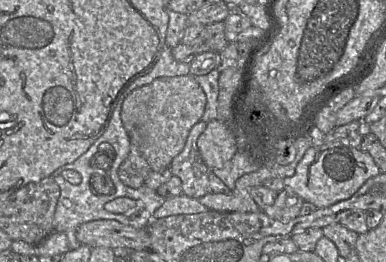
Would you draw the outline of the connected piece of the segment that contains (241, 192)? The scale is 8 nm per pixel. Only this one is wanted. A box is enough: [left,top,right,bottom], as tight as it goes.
[198,163,272,213]

